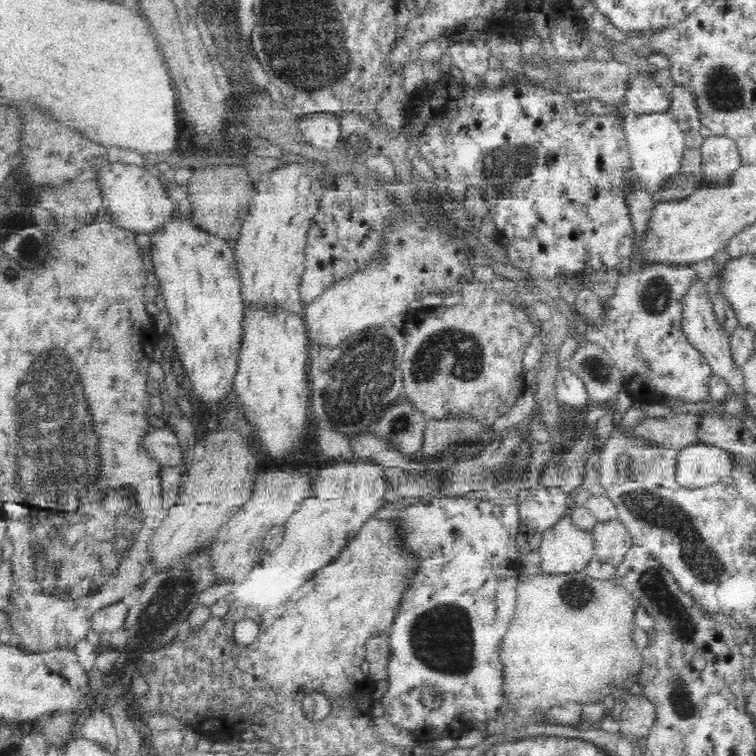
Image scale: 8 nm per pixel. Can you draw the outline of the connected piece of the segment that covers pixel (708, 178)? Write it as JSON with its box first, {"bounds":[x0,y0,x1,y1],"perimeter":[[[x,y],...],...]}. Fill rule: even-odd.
{"bounds":[700,133,743,187],"perimeter":[[[702,133],[700,143],[703,155],[705,187],[724,187],[743,163],[737,143],[726,136]]]}

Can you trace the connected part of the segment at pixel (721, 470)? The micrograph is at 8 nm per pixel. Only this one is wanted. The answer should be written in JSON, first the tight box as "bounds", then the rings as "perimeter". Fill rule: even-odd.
{"bounds":[676,445,730,487],"perimeter":[[[692,445],[677,452],[676,481],[685,487],[703,487],[726,479],[730,454],[712,445]]]}

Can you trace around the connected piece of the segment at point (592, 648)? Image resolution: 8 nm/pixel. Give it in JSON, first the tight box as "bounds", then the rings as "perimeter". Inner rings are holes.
{"bounds":[500,569,645,716],"perimeter":[[[585,569],[580,572],[571,572],[568,574],[544,574],[540,571],[532,573],[523,579],[520,579],[517,592],[516,610],[510,630],[508,630],[502,638],[502,646],[500,646],[500,656],[504,662],[504,693],[507,696],[508,704],[514,705],[521,711],[522,716],[532,713],[545,711],[553,706],[560,706],[564,702],[574,702],[585,708],[586,706],[594,706],[595,704],[610,703],[616,705],[618,695],[628,693],[636,677],[640,674],[645,664],[643,658],[642,646],[638,644],[638,616],[637,609],[640,604],[638,599],[628,594],[626,587],[622,585],[616,578],[596,579],[588,576]]]}

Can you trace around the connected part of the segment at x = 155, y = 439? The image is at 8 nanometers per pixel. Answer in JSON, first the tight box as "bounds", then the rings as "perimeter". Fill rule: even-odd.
{"bounds":[144,425,184,467],"perimeter":[[[158,425],[156,428],[152,428],[152,430],[148,432],[147,438],[144,438],[144,446],[147,447],[148,451],[150,451],[163,466],[182,467],[184,465],[184,449],[180,447],[180,439],[170,426]]]}

